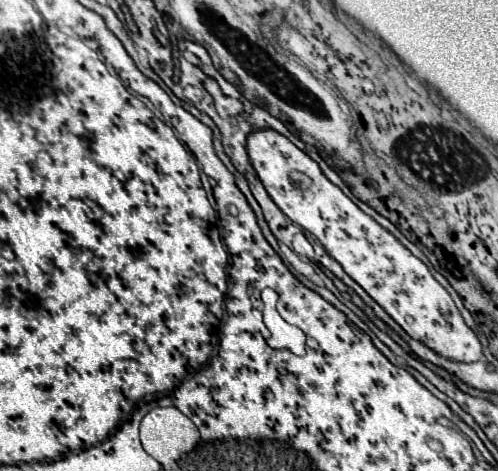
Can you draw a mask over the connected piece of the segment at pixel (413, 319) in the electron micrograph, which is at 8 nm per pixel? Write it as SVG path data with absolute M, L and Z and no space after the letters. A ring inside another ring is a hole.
M256 129L248 135L246 151L264 189L272 201L294 223L308 229L344 271L416 341L430 347L440 357L474 363L482 355L482 345L464 323L450 293L432 277L430 269L414 257L388 229L358 209L342 189L326 179L318 163L300 151L290 139L272 129Z

